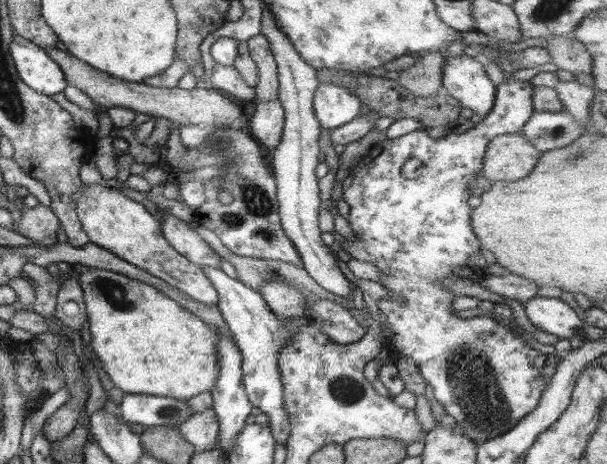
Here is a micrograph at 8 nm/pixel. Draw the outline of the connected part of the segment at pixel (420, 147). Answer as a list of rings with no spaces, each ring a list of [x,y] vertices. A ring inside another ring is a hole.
[[[505,73],[496,86],[492,108],[472,128],[438,138],[428,137],[426,130],[421,129],[394,139],[383,137],[342,180],[341,199],[349,206],[346,219],[356,240],[339,242],[339,253],[343,258],[370,262],[382,273],[379,283],[391,292],[391,298],[376,301],[385,319],[384,325],[378,325],[384,335],[384,346],[388,352],[398,352],[400,358],[406,356],[414,362],[424,382],[432,387],[436,402],[460,426],[462,436],[477,447],[509,432],[525,414],[532,413],[548,384],[542,375],[546,355],[532,349],[512,328],[487,315],[465,319],[455,316],[451,308],[454,294],[436,281],[456,276],[458,267],[473,268],[469,256],[478,250],[478,242],[472,232],[471,208],[466,202],[471,195],[468,181],[481,172],[484,153],[492,137],[516,133],[526,124],[534,111],[530,96],[529,81],[511,80],[509,73]]]

